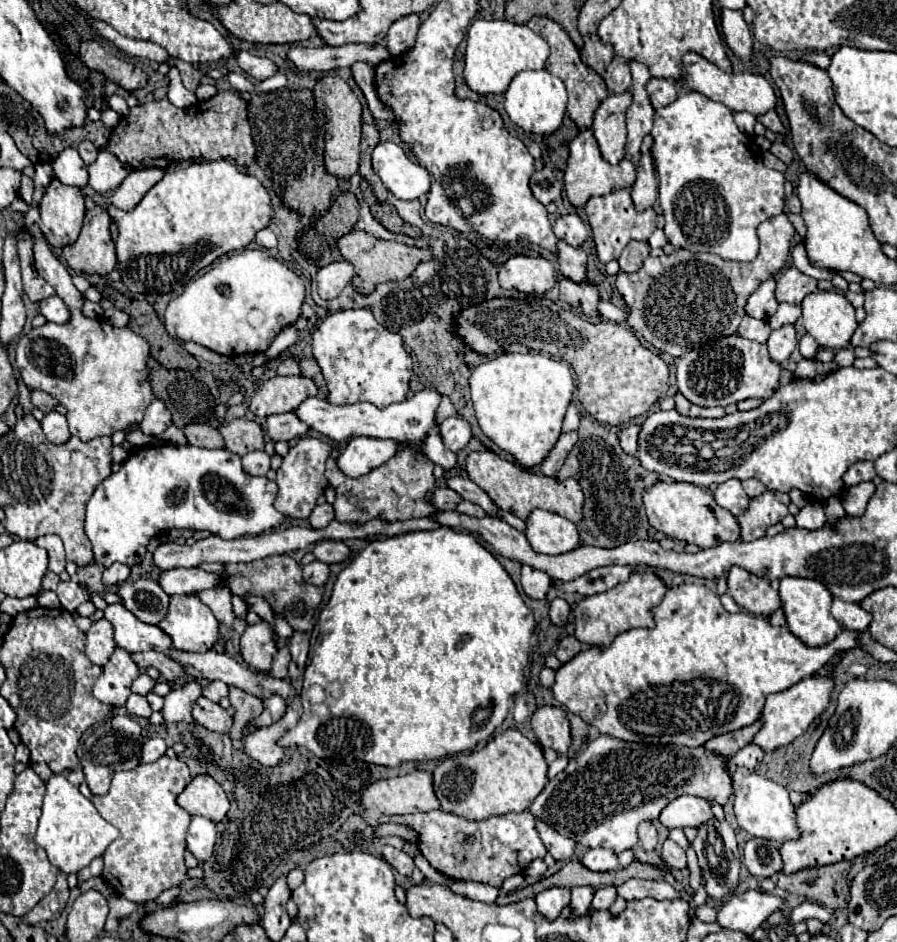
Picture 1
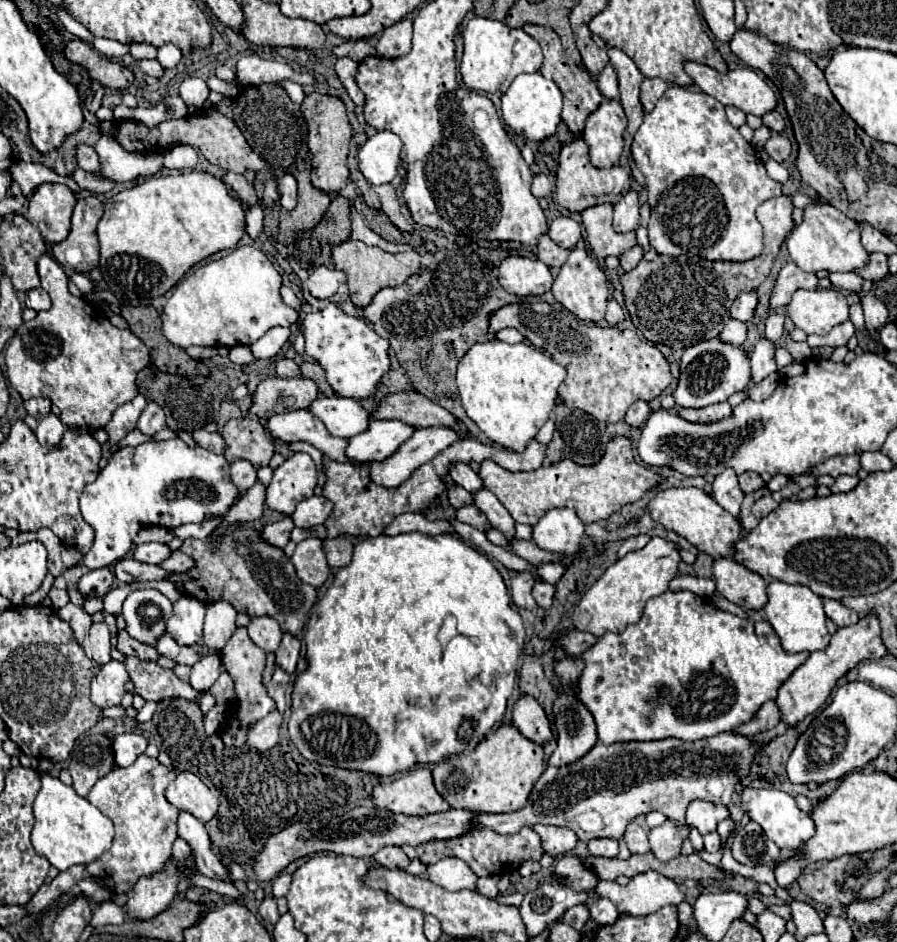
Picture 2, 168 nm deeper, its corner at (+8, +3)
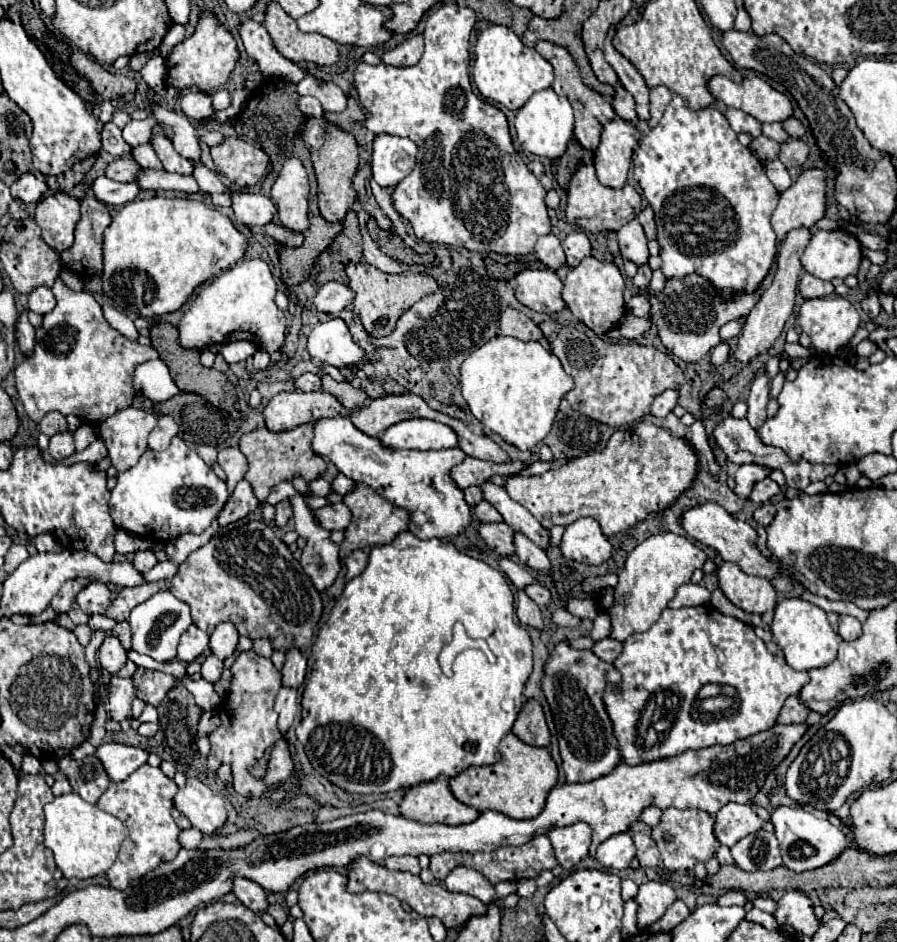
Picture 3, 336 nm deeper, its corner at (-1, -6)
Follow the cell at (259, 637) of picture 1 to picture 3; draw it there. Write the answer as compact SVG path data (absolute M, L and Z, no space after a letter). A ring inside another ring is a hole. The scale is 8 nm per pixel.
M241 651L235 663L231 665L231 671L231 693L225 699L227 713L221 715L221 727L209 735L211 751L207 757L207 765L211 771L215 771L223 761L231 763L235 791L243 797L259 797L259 793L263 793L263 781L255 781L247 773L247 767L261 759L267 747L273 747L267 769L267 781L285 781L293 769L289 745L277 729L277 713L273 709L277 691L281 687L281 673L275 669L271 659L261 657L255 651Z

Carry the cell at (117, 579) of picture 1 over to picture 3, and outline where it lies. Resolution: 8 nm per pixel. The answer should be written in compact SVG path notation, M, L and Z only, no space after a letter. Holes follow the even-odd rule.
M91 581L85 589L81 589L81 593L77 595L77 603L79 607L87 613L87 615L95 615L95 613L105 613L105 609L111 603L111 589L101 583L101 581Z

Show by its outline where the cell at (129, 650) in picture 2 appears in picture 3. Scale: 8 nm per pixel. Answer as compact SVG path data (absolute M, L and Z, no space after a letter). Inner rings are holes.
M129 621L117 623L117 625L113 627L111 633L121 641L121 645L123 645L127 651L131 649L131 627L129 627Z

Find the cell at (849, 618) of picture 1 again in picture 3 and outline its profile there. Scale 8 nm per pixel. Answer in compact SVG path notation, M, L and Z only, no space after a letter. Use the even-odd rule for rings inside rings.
M839 615L839 635L845 641L853 641L861 635L861 623L851 615Z

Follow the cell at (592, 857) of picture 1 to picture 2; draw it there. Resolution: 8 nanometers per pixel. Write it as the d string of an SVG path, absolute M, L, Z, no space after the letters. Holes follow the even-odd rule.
M594 838L588 842L588 850L592 856L606 856L606 858L614 858L618 856L618 840L610 840L610 838Z

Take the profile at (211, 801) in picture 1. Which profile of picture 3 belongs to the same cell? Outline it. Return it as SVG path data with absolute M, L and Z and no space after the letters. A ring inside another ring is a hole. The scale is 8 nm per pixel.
M197 777L187 779L187 785L179 789L173 803L175 803L175 809L181 815L185 815L193 823L193 827L205 835L215 833L227 821L223 797L213 793Z

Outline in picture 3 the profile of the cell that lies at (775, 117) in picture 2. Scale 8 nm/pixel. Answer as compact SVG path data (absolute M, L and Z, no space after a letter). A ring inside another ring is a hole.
M789 117L787 121L783 121L783 129L789 137L803 137L805 135L805 129L803 129L801 121L795 119L795 117Z

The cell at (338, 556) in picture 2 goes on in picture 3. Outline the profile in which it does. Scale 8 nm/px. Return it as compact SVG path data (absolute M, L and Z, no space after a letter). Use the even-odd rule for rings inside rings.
M357 549L357 551L353 551L351 555L347 555L343 559L343 565L347 569L345 571L345 581L351 581L353 577L357 577L365 569L365 565L367 565L367 553L361 551L361 549Z

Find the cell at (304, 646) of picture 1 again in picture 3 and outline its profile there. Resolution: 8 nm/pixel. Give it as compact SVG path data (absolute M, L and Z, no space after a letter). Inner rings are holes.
M289 649L287 651L287 661L281 669L283 673L283 685L285 687L295 687L299 689L305 681L305 671L307 671L307 657L299 649Z

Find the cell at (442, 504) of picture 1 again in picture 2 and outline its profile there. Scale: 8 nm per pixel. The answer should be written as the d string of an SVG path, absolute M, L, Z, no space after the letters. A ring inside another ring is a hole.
M454 486L454 488L450 488L450 490L448 490L448 498L450 498L450 504L452 504L454 508L462 508L462 506L474 502L472 494L466 492L462 486Z

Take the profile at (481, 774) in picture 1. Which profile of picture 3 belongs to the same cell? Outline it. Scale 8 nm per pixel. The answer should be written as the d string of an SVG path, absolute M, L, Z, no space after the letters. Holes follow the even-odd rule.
M509 733L501 741L501 759L493 765L469 767L449 779L449 789L461 803L481 811L493 809L511 819L531 819L543 811L547 793L557 783L557 765L545 747L531 747Z

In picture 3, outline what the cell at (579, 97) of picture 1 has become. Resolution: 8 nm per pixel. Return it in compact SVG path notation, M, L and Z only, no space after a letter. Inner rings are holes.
M539 41L539 43L535 45L535 49L553 65L553 90L557 95L567 97L569 103L571 103L573 109L575 109L575 139L579 141L581 147L585 147L585 149L597 149L597 145L599 145L599 135L601 135L601 131L603 131L603 125L615 117L615 111L613 111L611 103L607 103L607 101L603 99L603 95L599 95L597 91L593 91L593 89L589 89L589 87L583 85L583 81L581 81L581 77L579 77L579 69L577 69L573 57L569 55L569 51L567 51L565 47L559 47L559 45L549 43L549 41Z

